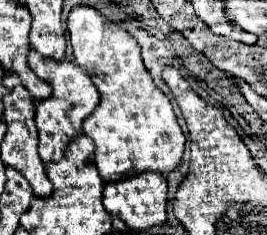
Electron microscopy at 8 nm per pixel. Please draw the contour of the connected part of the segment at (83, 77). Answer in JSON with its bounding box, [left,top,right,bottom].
[29,49,99,161]

